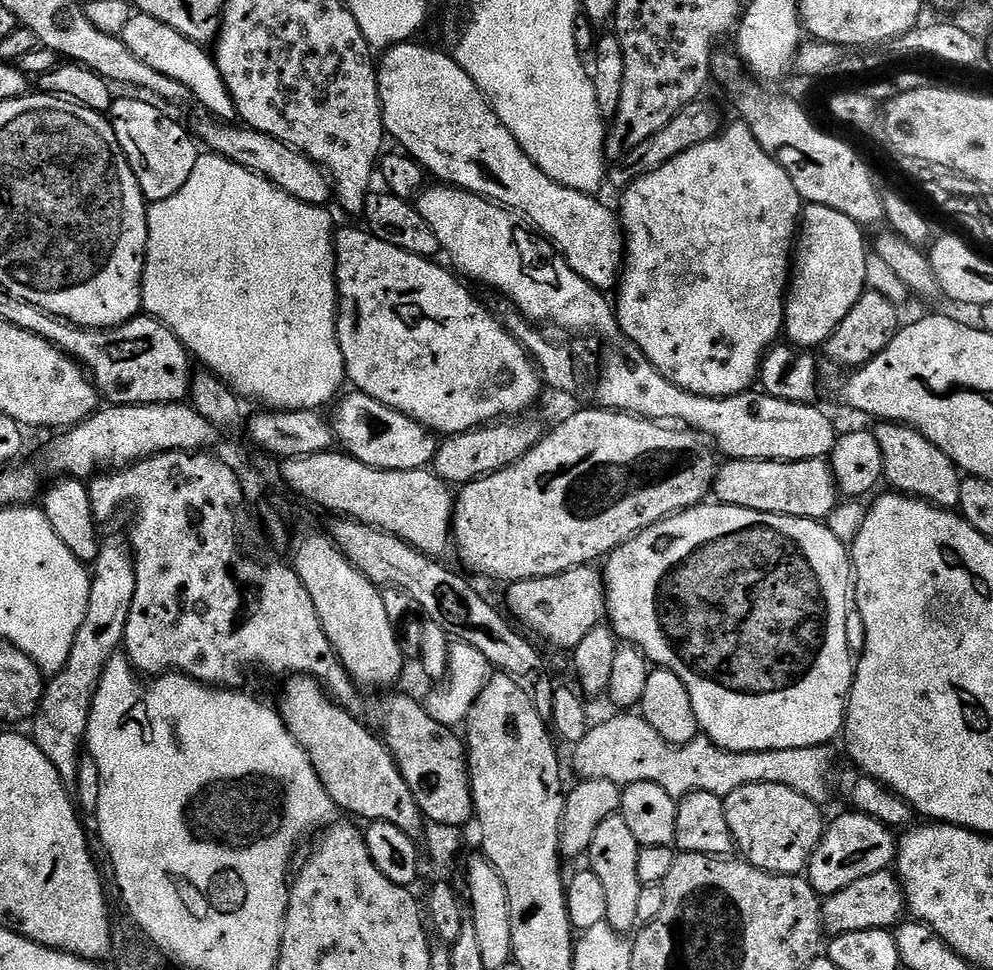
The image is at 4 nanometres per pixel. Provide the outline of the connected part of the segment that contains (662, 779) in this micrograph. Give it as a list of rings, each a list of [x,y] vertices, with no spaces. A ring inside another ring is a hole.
[[[612,714],[601,724],[593,723],[586,738],[571,749],[572,768],[580,780],[606,778],[627,786],[634,782],[654,782],[674,797],[691,792],[709,792],[718,797],[729,796],[738,786],[777,784],[790,786],[798,794],[824,806],[828,800],[828,779],[832,776],[832,748],[819,744],[809,748],[766,750],[765,752],[731,752],[719,748],[706,735],[685,744],[671,744],[646,722],[640,714]]]

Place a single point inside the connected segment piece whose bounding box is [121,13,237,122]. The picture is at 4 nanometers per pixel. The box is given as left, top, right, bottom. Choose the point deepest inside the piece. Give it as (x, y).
(172, 54)

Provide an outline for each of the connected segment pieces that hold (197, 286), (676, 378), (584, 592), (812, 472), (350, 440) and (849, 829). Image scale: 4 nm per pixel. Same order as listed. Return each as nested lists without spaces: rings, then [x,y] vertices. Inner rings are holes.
[[[201,154],[198,162],[194,162],[194,170],[190,174],[190,178],[186,178],[186,186],[182,186],[182,190],[178,190],[178,194],[174,194],[165,200],[157,200],[149,207],[148,210],[148,249],[144,255],[144,277],[142,278],[142,308],[147,315],[160,320],[184,343],[185,348],[197,361],[200,360],[205,369],[209,372],[215,372],[233,392],[241,397],[249,396],[252,400],[261,400],[261,405],[267,406],[272,410],[282,412],[293,412],[294,410],[320,410],[323,404],[331,405],[337,399],[336,391],[343,384],[346,384],[344,375],[344,363],[342,362],[342,350],[338,346],[338,338],[336,337],[336,310],[338,307],[338,285],[336,283],[336,246],[334,243],[334,227],[332,228],[332,216],[328,213],[327,207],[318,204],[307,204],[298,198],[294,198],[290,194],[286,194],[278,186],[274,186],[266,178],[262,178],[258,174],[254,174],[250,170],[246,170],[242,166],[238,166],[234,162],[230,162],[224,156],[215,154]]]
[[[735,123],[729,128],[727,125],[717,139],[702,142],[686,150],[686,154],[678,154],[678,158],[670,158],[666,166],[658,166],[658,170],[629,184],[623,189],[621,196],[624,197],[620,200],[620,208],[618,207],[620,227],[624,230],[624,267],[620,273],[618,291],[615,293],[617,296],[614,296],[614,311],[621,333],[625,337],[628,335],[629,342],[649,360],[647,363],[670,382],[687,392],[717,398],[737,396],[740,392],[749,391],[757,383],[765,356],[784,332],[784,306],[790,283],[790,261],[794,256],[794,241],[798,236],[802,215],[802,201],[798,190],[794,190],[794,182],[790,182],[790,174],[786,174],[784,167],[774,162],[770,154],[766,154],[747,124]]]
[[[583,564],[574,570],[546,578],[514,580],[507,588],[508,593],[504,596],[508,603],[507,611],[521,625],[524,623],[523,627],[533,637],[541,636],[546,643],[553,644],[556,648],[576,648],[578,642],[582,642],[582,638],[586,638],[590,630],[597,628],[606,616],[604,578],[601,569],[591,564]]]
[[[725,459],[717,467],[712,483],[711,495],[721,504],[742,506],[746,510],[758,510],[766,514],[793,516],[803,520],[827,521],[828,515],[836,509],[838,489],[832,473],[831,463],[823,460],[730,460]]]
[[[352,390],[349,393],[344,401],[341,399],[335,405],[336,413],[330,416],[335,443],[343,451],[366,466],[382,470],[418,470],[431,465],[438,443],[433,433],[412,417],[387,408],[364,392]]]
[[[848,810],[845,816],[838,817],[833,824],[831,821],[825,827],[808,863],[806,879],[817,896],[833,896],[838,894],[838,890],[846,890],[846,886],[858,882],[858,878],[889,871],[893,867],[897,851],[898,840],[893,829],[872,816]]]

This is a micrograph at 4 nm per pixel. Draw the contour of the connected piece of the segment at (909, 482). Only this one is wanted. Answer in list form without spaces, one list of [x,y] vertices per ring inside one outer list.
[[[880,422],[875,425],[874,431],[878,447],[882,450],[884,480],[892,487],[889,489],[914,496],[918,500],[926,500],[938,508],[959,509],[962,473],[949,456],[942,454],[942,450],[934,446],[934,442],[930,442],[917,428],[909,428],[907,424]]]

